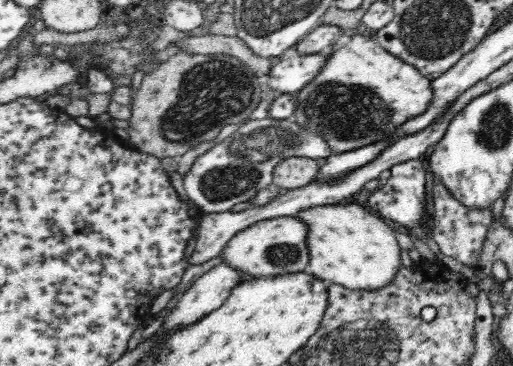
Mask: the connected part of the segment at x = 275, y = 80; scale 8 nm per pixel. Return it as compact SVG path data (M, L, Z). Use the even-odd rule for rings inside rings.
M331 48L324 52L318 52L312 55L299 55L289 59L281 58L275 62L268 73L268 89L271 87L273 90L280 94L298 92L303 87L306 87L307 83L310 83L318 73L320 69L324 67L324 63L328 61L330 57Z

